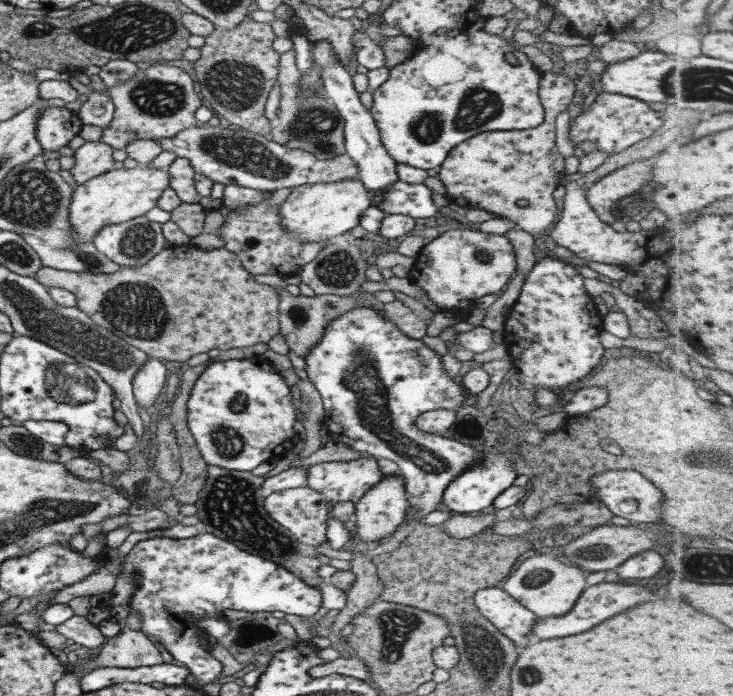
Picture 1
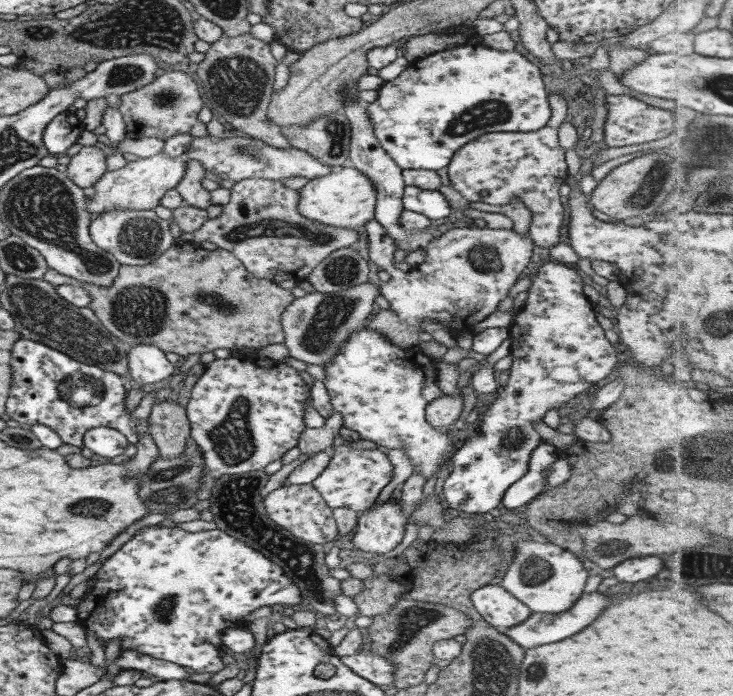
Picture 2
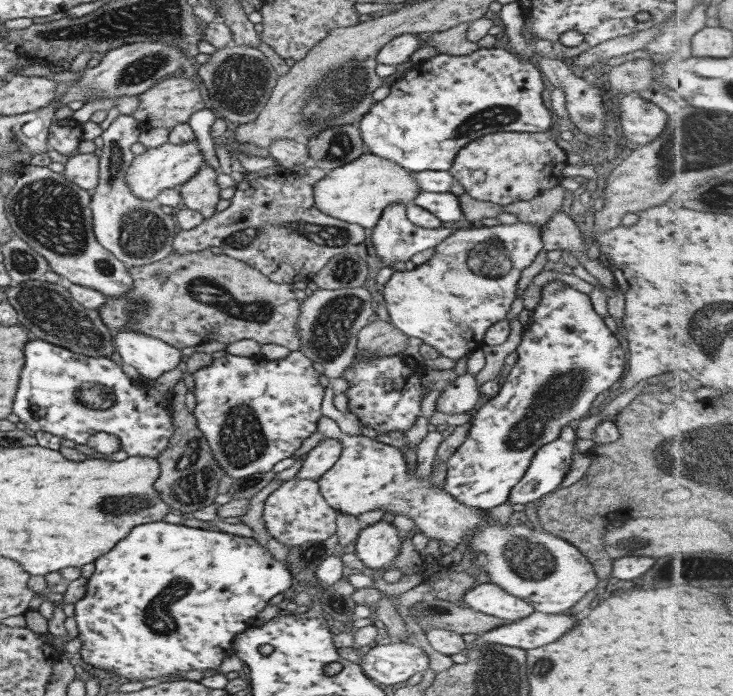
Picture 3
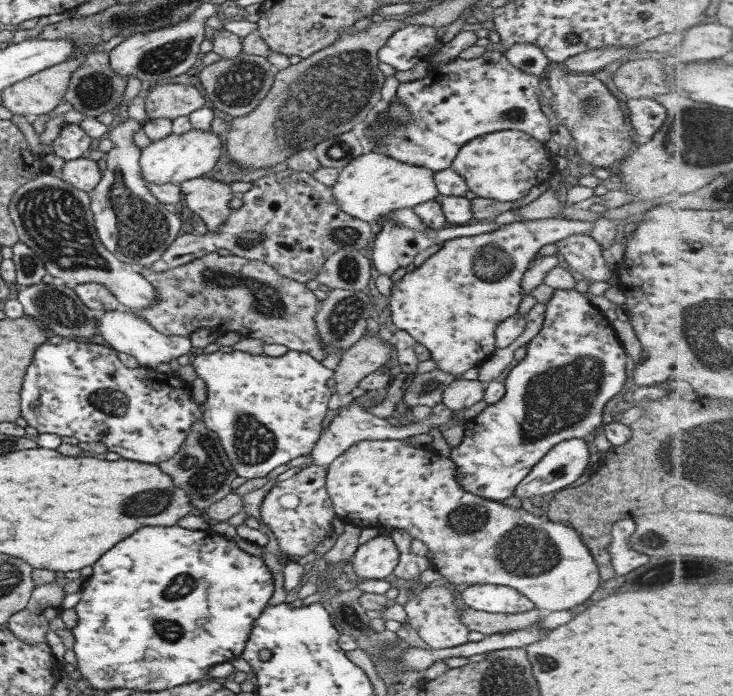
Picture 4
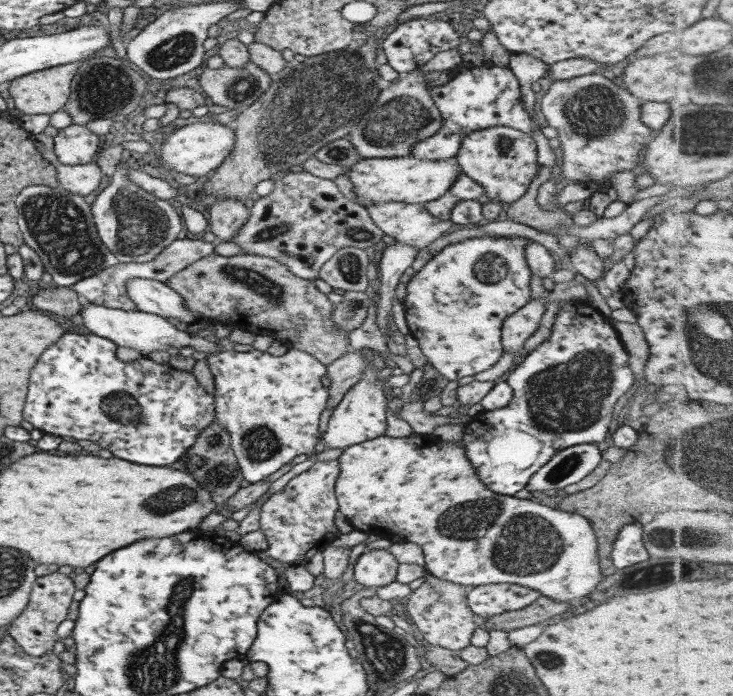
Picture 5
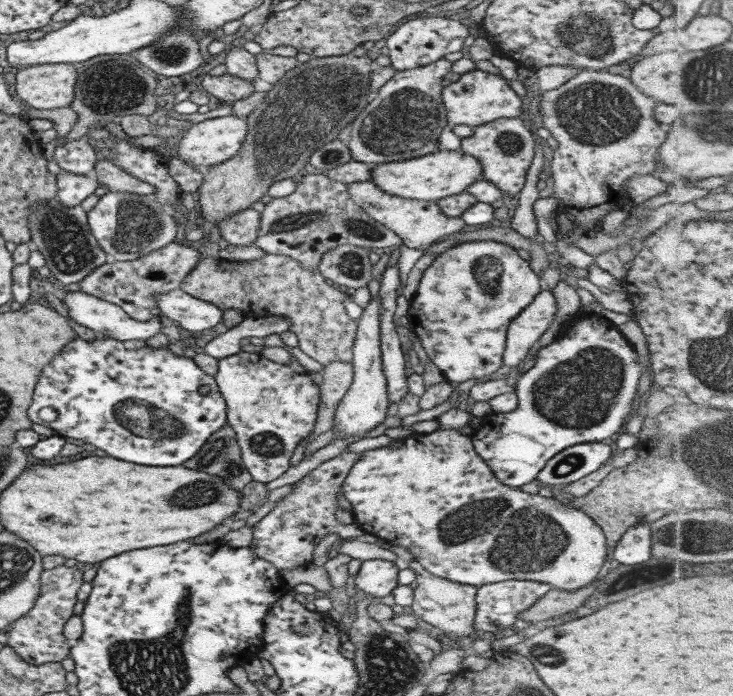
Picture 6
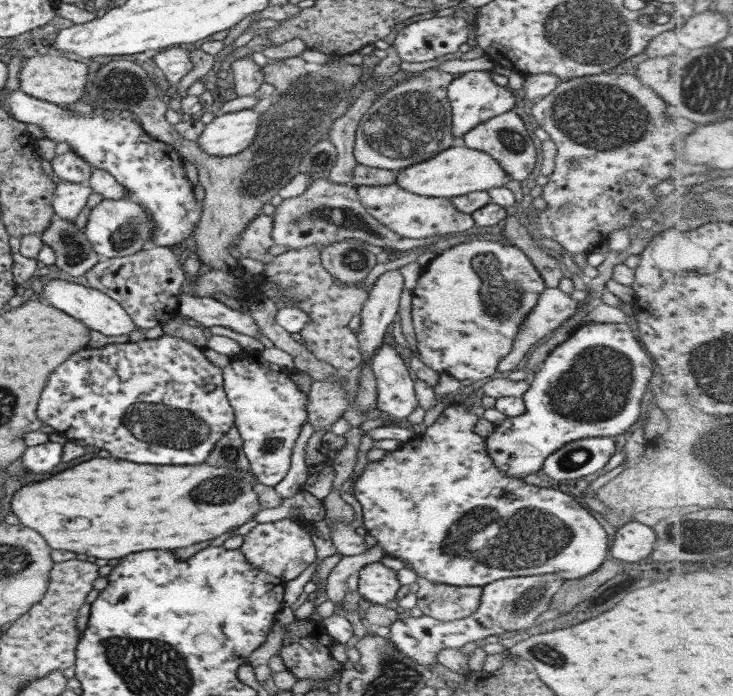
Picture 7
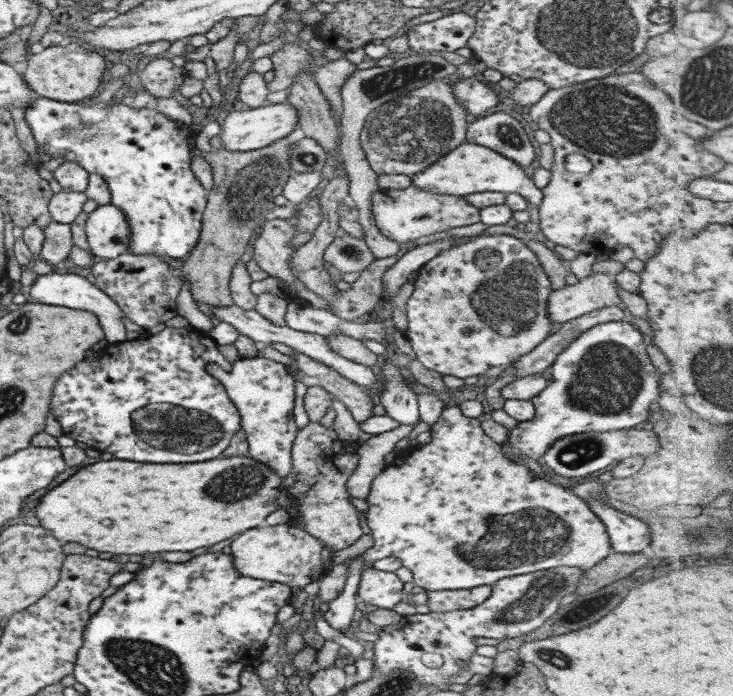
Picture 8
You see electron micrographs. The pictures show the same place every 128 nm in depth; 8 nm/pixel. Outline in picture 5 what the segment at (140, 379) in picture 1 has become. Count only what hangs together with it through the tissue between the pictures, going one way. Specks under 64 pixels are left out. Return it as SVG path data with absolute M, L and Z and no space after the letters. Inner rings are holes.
M85 303L79 316L79 322L87 328L88 332L107 338L115 342L118 346L124 348L134 348L139 350L142 356L148 357L150 352L156 350L170 350L170 348L184 348L184 346L192 346L198 352L208 352L208 355L220 352L219 343L210 343L202 337L194 335L181 327L177 327L168 322L164 317L149 312L140 311L123 311L115 308L106 308L98 304Z

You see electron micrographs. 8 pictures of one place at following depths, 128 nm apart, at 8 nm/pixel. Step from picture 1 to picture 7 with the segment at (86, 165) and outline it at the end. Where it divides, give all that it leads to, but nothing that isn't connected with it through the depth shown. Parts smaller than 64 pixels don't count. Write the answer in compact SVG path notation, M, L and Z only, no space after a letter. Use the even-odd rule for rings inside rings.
M61 181L55 186L53 211L63 219L74 222L80 210L86 206L91 194L93 192L89 186Z

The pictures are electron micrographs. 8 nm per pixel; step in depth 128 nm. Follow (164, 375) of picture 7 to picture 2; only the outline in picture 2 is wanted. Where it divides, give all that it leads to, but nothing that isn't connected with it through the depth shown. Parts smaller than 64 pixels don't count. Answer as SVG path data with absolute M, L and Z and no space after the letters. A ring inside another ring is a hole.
M24 337L16 341L11 350L11 369L13 377L6 412L21 426L46 425L54 429L64 443L82 448L86 432L99 426L118 430L135 445L140 433L149 434L149 418L132 419L132 412L124 407L127 392L121 375L78 362L62 351Z

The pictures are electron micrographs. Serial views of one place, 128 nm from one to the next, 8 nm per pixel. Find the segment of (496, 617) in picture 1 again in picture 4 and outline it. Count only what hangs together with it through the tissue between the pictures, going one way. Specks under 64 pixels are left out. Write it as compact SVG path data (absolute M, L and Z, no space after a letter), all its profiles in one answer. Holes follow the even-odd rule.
M470 585L462 594L462 602L472 610L495 614L517 614L535 608L530 599L509 586Z

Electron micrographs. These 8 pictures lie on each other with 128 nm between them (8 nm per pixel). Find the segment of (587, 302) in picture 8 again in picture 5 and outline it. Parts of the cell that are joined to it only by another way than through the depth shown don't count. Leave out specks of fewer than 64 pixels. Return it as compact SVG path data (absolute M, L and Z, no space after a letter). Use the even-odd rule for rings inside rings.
M544 297L532 299L526 306L507 316L501 326L503 350L516 354L523 349L523 342L540 326L546 305Z

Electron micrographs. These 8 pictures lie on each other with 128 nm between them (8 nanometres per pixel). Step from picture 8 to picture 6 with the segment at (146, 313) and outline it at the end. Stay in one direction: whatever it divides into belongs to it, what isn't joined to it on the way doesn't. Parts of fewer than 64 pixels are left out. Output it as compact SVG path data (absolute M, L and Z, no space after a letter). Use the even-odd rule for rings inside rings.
M171 242L134 261L107 263L98 267L80 280L80 291L116 304L134 320L149 321L161 316L161 310L155 298L159 294L180 289L184 277L202 260L202 249L188 247L181 243Z

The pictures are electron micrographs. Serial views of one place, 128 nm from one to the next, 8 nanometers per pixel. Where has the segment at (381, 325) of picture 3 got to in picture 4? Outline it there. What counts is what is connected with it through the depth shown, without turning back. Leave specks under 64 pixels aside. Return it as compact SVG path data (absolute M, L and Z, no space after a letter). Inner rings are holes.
M364 333L348 350L343 351L335 368L336 393L346 400L357 384L371 372L380 369L390 358L393 341L384 342L379 335Z

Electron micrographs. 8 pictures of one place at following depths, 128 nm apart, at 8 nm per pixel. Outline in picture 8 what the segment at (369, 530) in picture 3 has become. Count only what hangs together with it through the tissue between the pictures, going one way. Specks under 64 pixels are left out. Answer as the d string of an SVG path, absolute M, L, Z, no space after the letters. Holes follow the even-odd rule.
M369 566L362 571L358 596L378 609L392 610L400 601L406 600L402 588L403 582L394 571L382 571Z

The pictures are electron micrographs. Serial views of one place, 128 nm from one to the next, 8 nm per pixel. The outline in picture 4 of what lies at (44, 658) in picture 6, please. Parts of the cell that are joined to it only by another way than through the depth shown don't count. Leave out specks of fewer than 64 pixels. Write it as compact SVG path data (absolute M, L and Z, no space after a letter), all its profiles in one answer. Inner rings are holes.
M51 582L35 587L24 611L19 611L8 620L8 630L20 642L44 644L50 622L64 610L62 604L67 596L57 583Z

